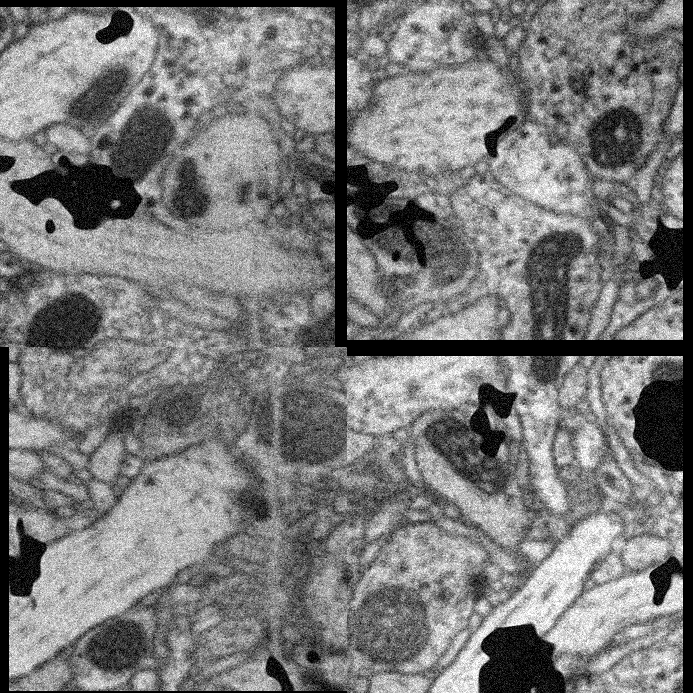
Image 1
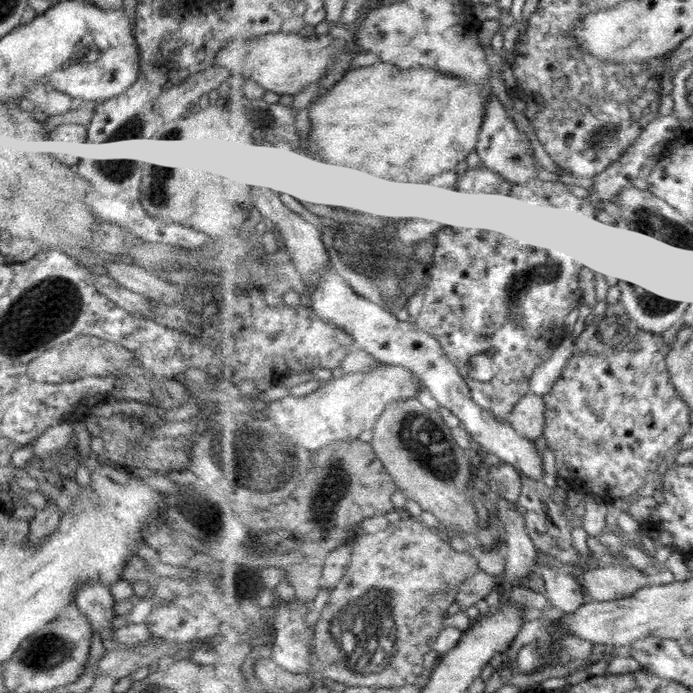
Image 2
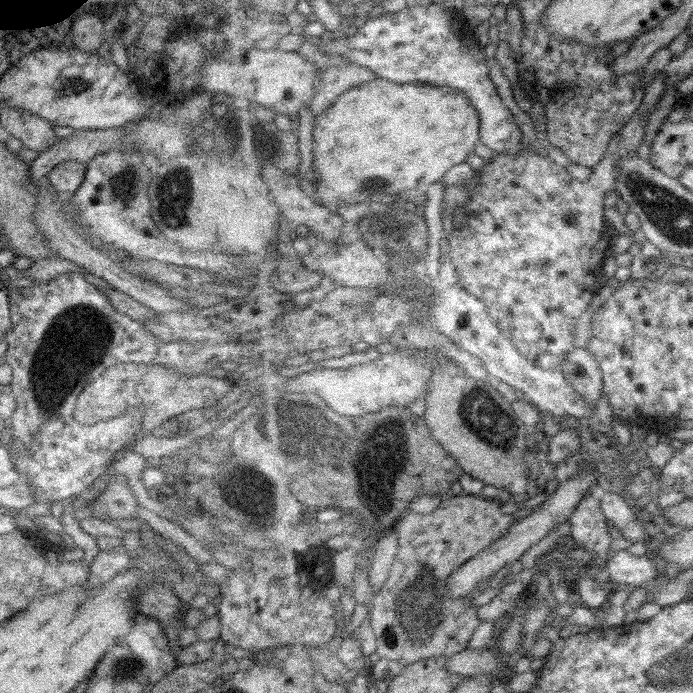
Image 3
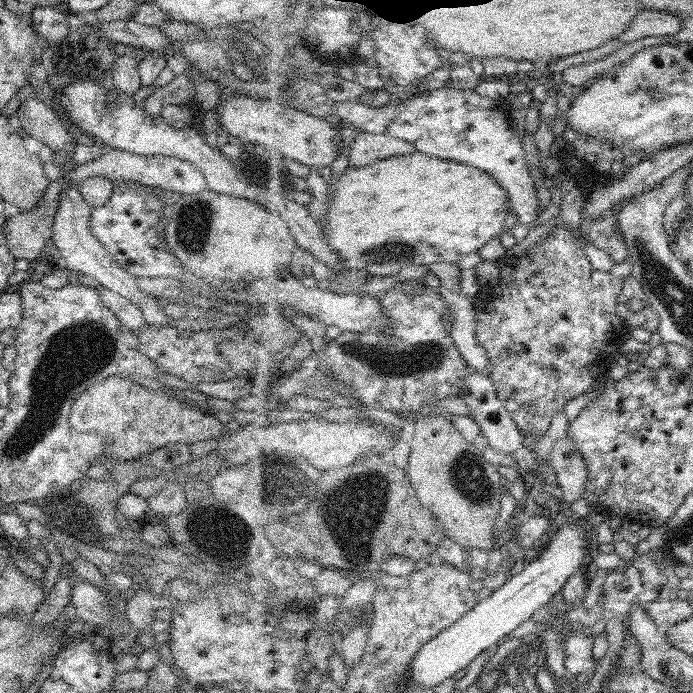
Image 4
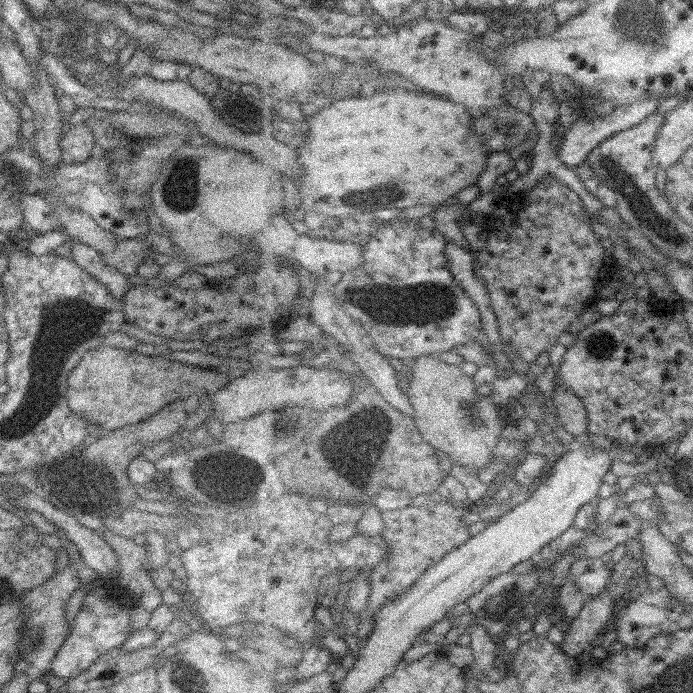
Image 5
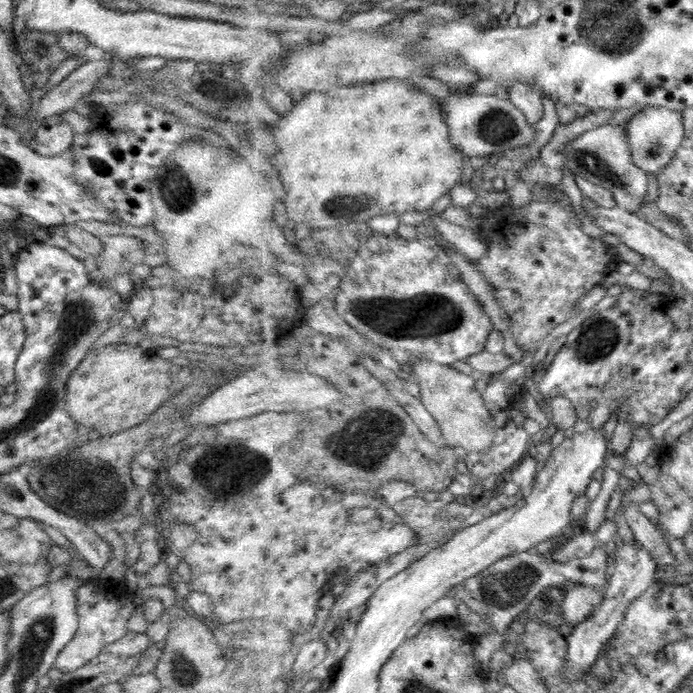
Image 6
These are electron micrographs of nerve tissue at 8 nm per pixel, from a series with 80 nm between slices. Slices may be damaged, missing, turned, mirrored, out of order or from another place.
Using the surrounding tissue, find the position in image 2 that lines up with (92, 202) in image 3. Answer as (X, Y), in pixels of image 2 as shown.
(84, 177)

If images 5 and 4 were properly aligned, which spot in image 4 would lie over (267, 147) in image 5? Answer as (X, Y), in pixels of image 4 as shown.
(276, 201)

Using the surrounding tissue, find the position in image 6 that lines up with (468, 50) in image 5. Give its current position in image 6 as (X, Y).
(455, 40)

